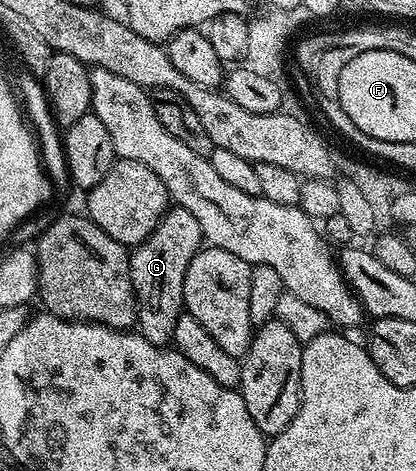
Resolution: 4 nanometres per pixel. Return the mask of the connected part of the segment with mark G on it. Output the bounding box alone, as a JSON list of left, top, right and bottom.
[130,205,204,346]

